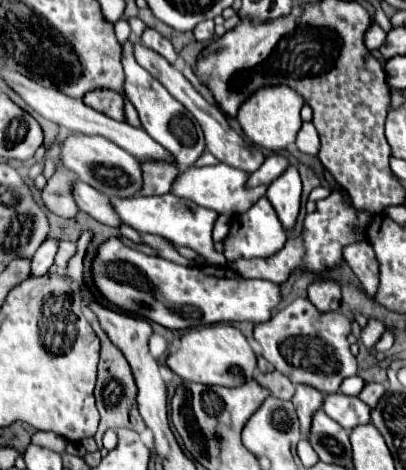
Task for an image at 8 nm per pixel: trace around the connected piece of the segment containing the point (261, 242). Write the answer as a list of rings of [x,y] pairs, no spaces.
[[[262,197],[260,201],[256,201],[252,205],[252,209],[248,209],[248,213],[236,215],[230,221],[230,231],[224,237],[224,257],[228,263],[234,263],[238,259],[252,259],[252,257],[272,257],[274,253],[278,253],[284,243],[286,243],[286,231],[282,227],[282,223],[278,221],[274,207],[270,205],[270,201],[266,197]]]

